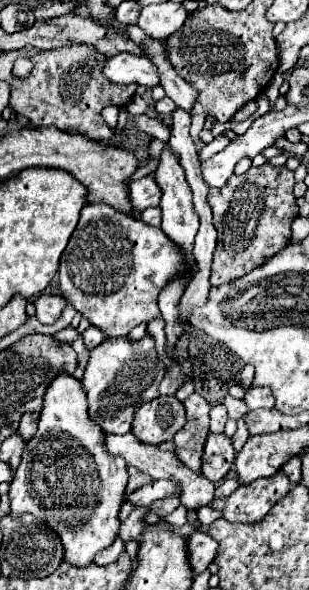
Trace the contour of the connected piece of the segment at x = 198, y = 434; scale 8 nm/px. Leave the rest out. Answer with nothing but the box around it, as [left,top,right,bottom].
[173,393,211,473]

